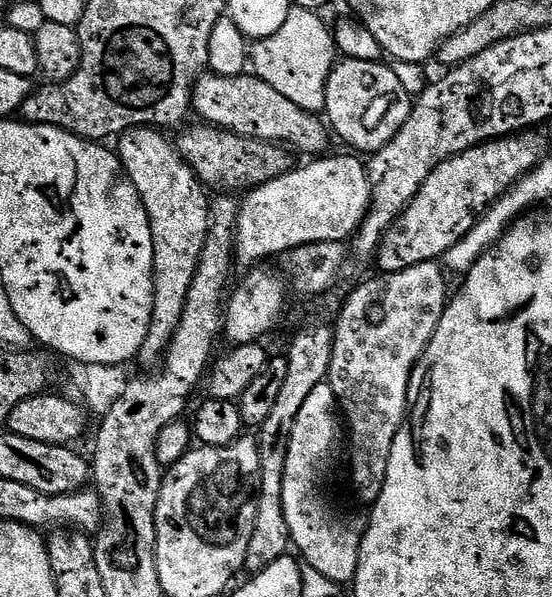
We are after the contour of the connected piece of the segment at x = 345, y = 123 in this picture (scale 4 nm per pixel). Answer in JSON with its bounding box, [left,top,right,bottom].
[323,67,413,155]

